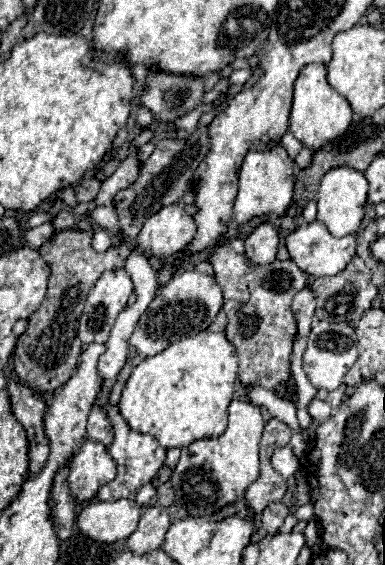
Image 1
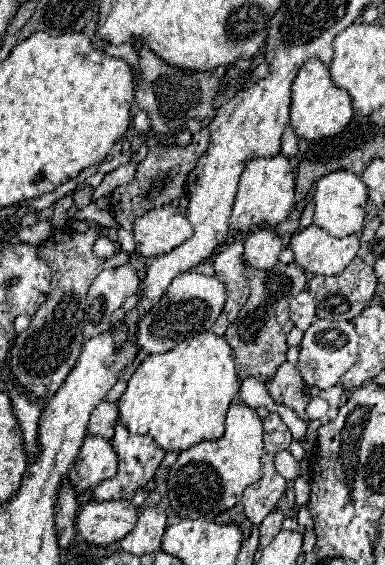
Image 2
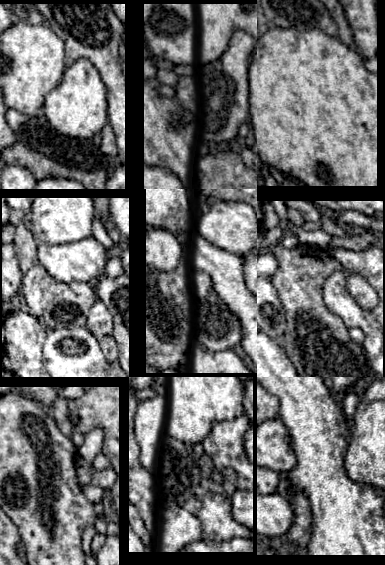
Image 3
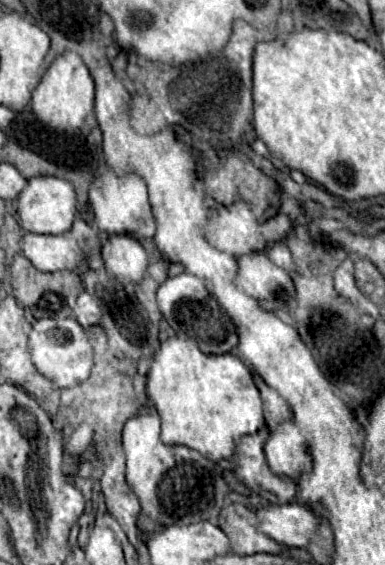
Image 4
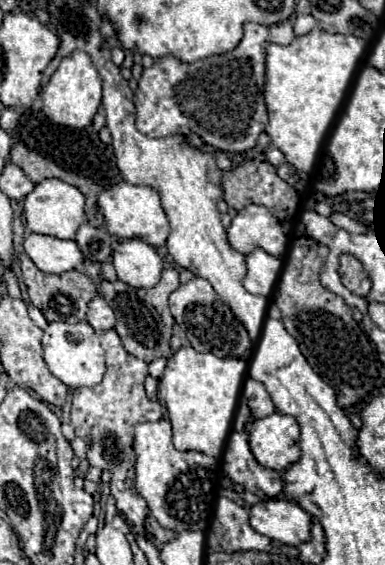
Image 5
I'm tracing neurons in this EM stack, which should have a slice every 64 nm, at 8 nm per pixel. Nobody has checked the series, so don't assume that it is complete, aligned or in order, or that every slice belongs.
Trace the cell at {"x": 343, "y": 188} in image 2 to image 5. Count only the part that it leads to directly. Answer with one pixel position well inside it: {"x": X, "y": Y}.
{"x": 55, "y": 208}

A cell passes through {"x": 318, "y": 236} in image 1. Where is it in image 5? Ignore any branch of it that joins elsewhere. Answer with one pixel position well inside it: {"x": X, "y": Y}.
{"x": 52, "y": 255}

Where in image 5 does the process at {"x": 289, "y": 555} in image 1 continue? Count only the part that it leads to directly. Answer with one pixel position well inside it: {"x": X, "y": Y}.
{"x": 115, "y": 554}

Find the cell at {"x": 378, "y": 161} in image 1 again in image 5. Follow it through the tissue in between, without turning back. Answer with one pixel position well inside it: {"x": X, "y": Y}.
{"x": 13, "y": 183}

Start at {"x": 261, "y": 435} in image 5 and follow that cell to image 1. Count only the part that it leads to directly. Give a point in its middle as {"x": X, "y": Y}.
{"x": 91, "y": 467}

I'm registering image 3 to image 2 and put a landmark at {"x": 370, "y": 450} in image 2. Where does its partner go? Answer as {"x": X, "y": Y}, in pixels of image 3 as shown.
{"x": 23, "y": 459}

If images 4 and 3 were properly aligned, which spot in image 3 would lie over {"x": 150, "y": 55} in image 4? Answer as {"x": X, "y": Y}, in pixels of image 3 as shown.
{"x": 180, "y": 58}

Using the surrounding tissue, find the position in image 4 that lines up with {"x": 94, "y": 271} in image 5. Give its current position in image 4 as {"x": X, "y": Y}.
{"x": 84, "y": 268}

